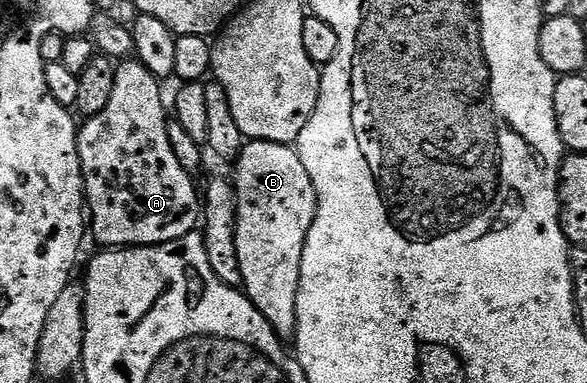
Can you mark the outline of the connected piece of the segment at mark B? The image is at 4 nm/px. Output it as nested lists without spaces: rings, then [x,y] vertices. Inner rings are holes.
[[[249,141],[236,158],[237,174],[233,177],[235,193],[235,232],[237,254],[241,268],[243,292],[267,323],[282,339],[292,338],[297,332],[297,296],[299,275],[303,263],[303,247],[315,216],[315,194],[305,174],[296,148],[270,141]]]

